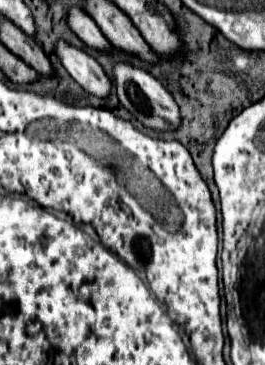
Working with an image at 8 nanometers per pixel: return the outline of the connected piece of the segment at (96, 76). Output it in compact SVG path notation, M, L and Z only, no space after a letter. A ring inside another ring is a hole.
M58 42L56 52L58 52L64 68L68 70L68 74L88 94L98 96L98 98L108 98L110 96L112 80L92 56L88 56L86 52L82 52L82 50L66 44L66 42Z

